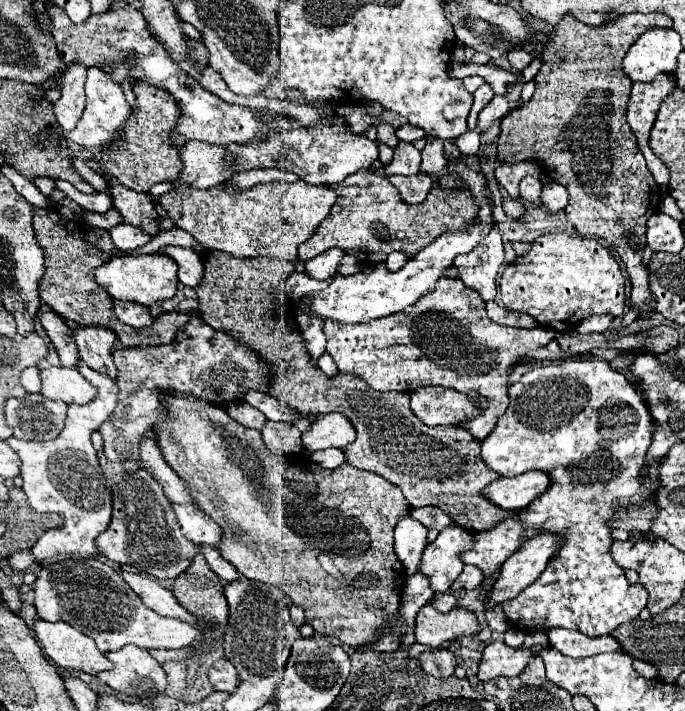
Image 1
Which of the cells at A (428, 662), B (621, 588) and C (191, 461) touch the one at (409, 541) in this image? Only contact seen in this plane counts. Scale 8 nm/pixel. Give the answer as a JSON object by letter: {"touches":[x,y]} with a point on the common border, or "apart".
{"A":"apart","B":{"touches":[418,521]},"C":{"touches":[393,546]}}

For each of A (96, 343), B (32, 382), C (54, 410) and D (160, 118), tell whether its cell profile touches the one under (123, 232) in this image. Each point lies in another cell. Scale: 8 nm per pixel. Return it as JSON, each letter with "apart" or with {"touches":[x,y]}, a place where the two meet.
{"A":"apart","B":"apart","C":"apart","D":"apart"}

